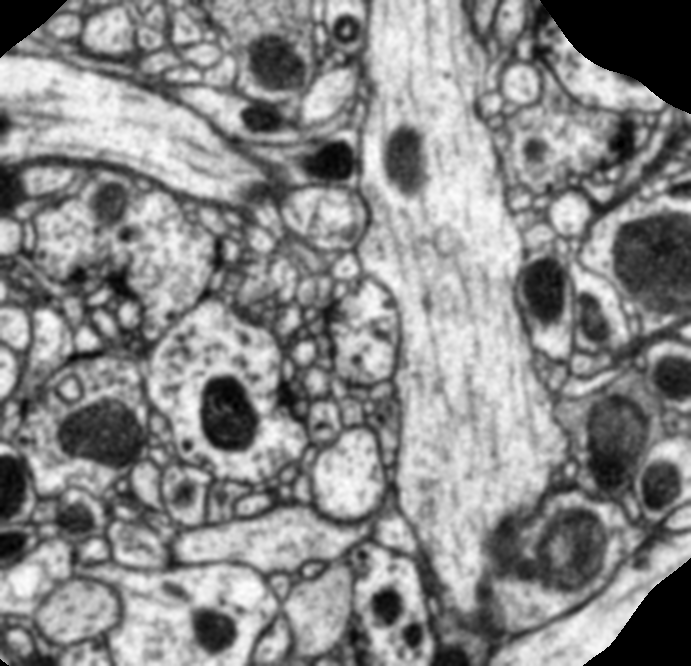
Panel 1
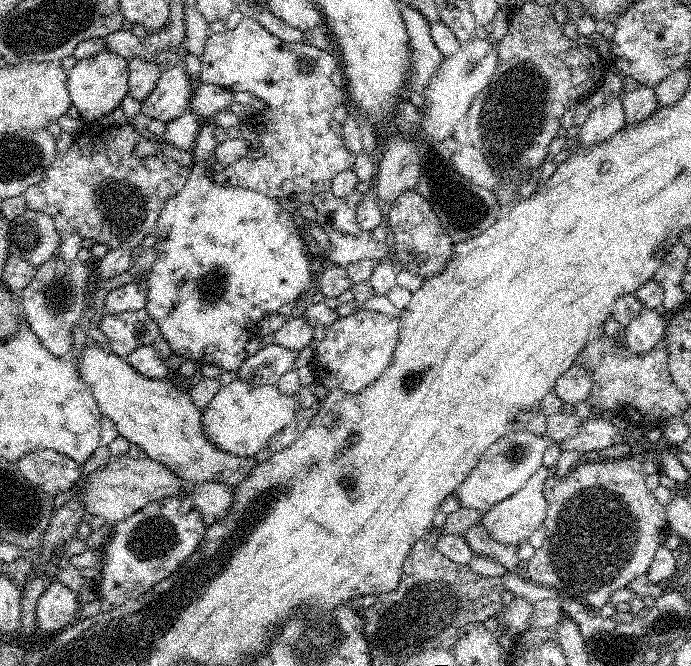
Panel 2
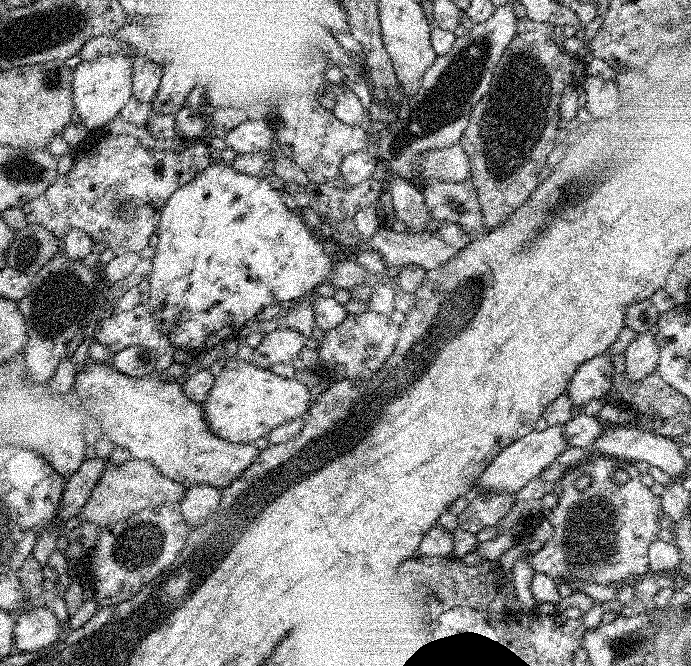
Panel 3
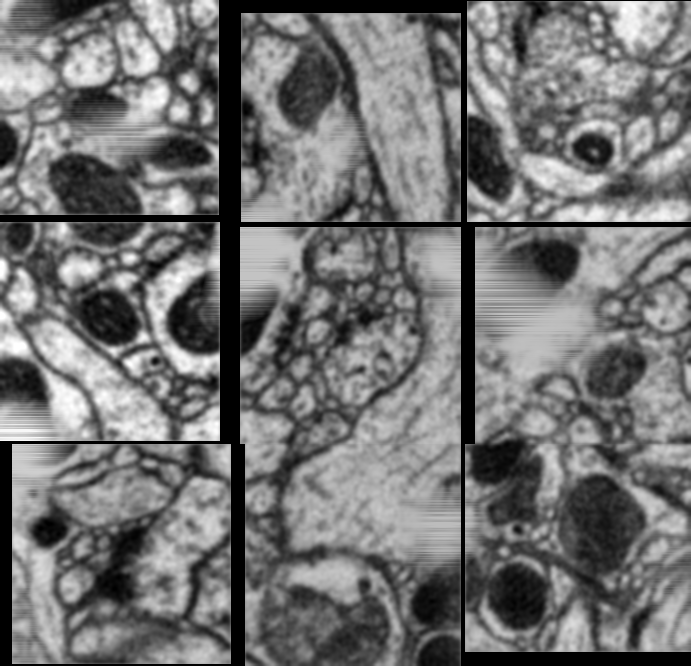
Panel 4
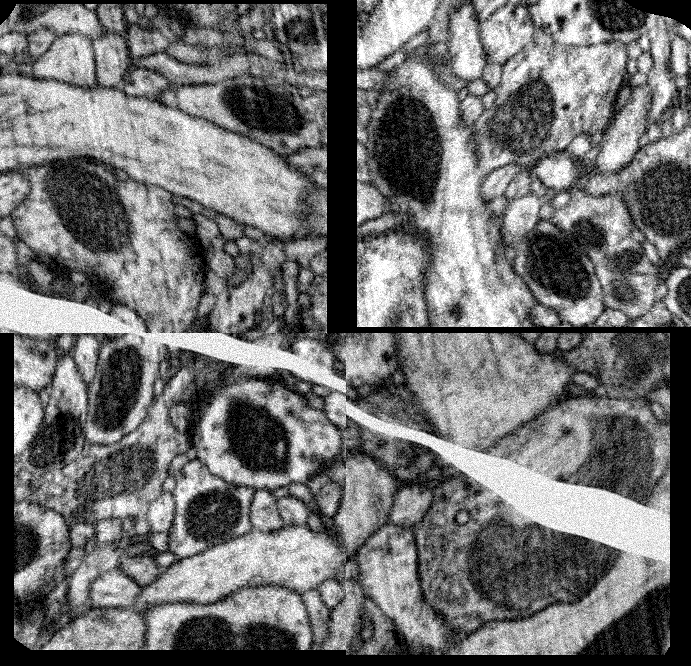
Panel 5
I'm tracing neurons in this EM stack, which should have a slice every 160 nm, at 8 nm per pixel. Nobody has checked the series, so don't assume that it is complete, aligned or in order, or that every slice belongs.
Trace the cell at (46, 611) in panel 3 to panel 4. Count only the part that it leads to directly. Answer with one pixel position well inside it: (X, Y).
(77, 581)

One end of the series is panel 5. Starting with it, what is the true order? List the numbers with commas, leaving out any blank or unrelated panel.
5, 4, 1, 2, 3

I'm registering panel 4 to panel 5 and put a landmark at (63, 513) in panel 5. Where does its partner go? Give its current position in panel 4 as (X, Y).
(30, 164)

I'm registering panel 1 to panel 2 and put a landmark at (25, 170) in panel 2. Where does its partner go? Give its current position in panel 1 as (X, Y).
(19, 484)

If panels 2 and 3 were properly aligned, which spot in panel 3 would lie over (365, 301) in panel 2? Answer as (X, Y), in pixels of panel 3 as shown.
(369, 301)

